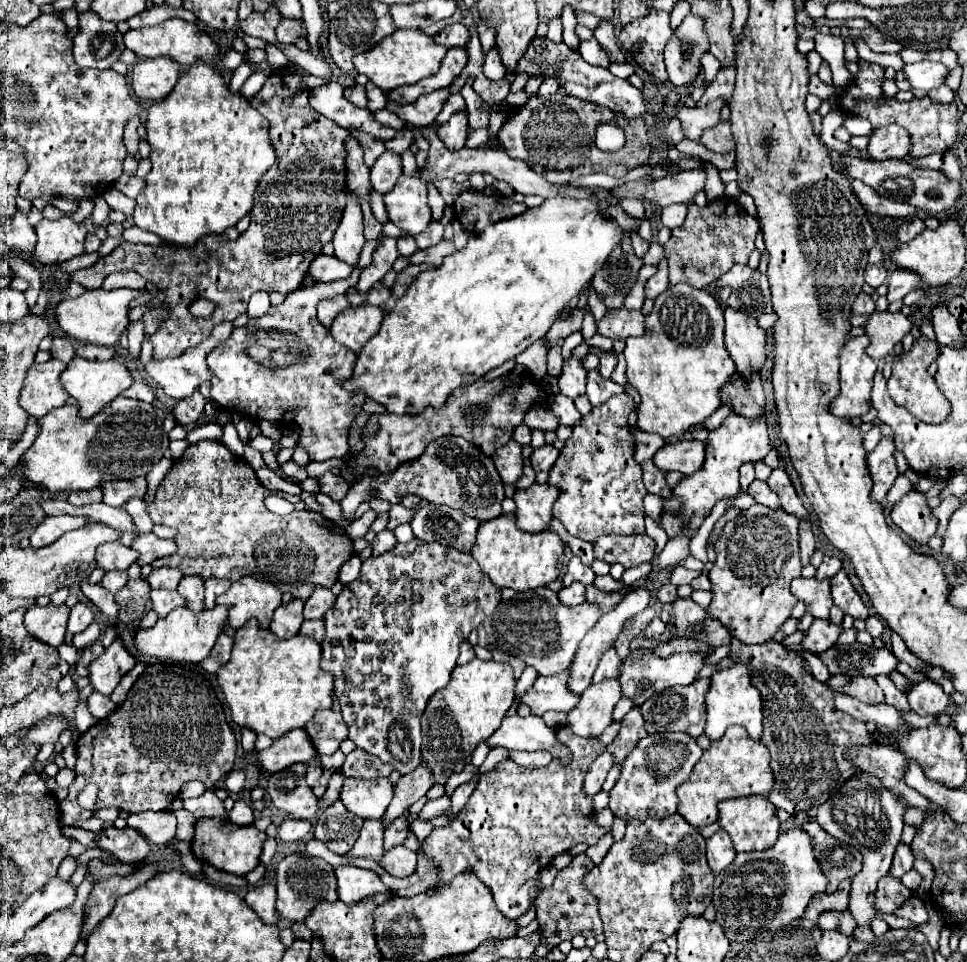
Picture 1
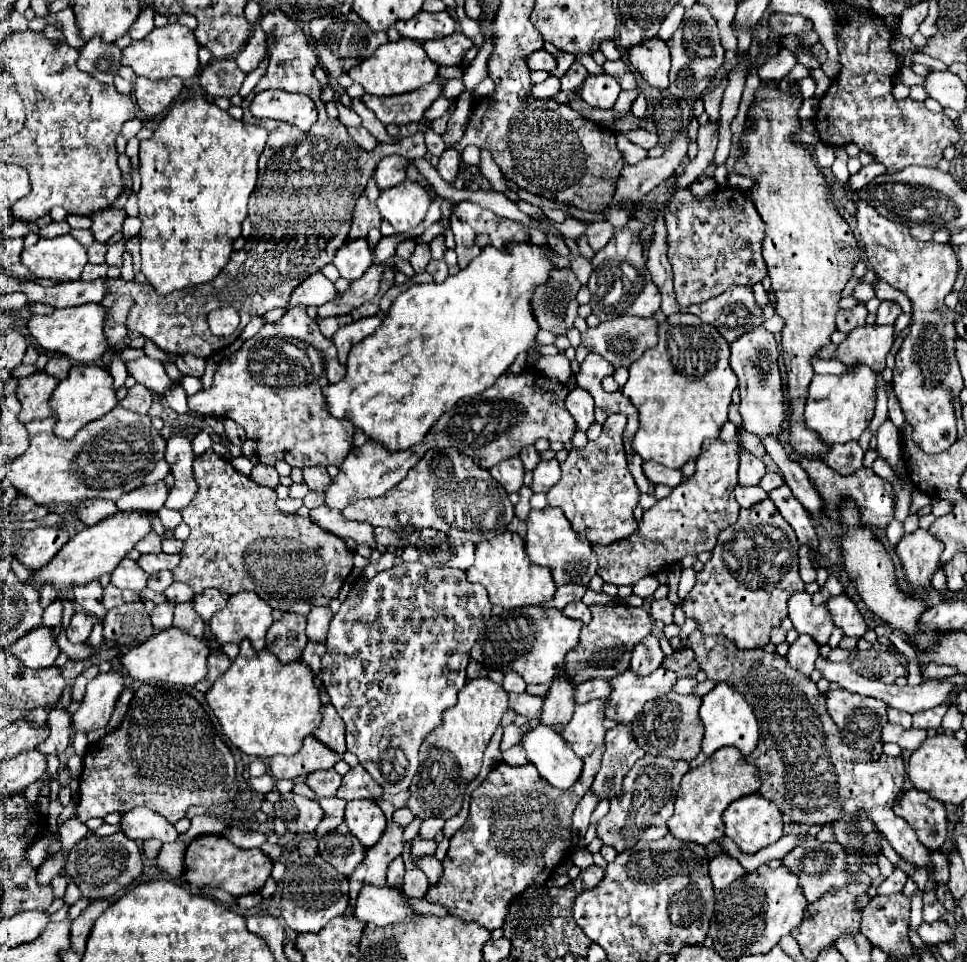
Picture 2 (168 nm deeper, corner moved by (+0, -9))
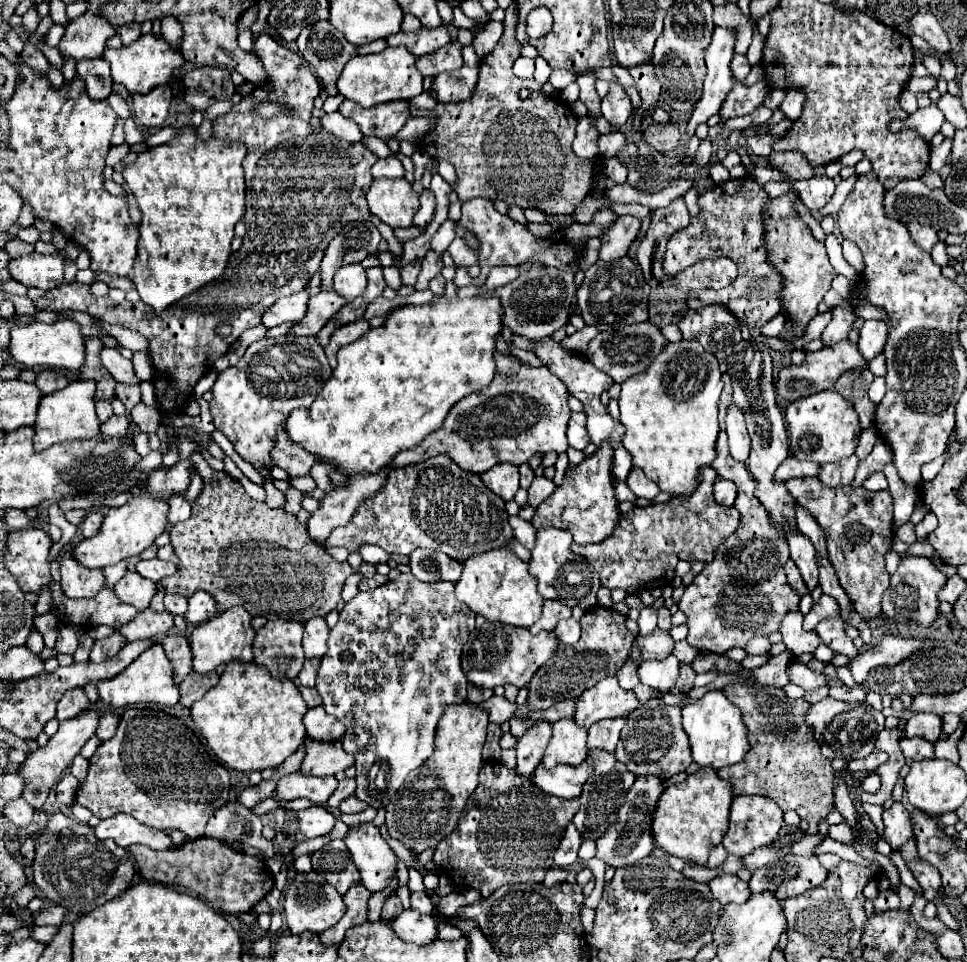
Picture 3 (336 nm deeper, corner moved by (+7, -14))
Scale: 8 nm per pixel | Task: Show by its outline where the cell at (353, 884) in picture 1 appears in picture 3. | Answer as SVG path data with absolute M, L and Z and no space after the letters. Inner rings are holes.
M403 910L393 922L389 922L393 932L411 944L427 946L439 938L439 928L433 916L419 914L417 910Z

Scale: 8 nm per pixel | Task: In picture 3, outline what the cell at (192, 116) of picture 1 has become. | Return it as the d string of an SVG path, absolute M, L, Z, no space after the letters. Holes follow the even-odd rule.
M183 126L177 138L167 144L149 148L123 170L125 184L129 186L143 214L139 228L141 238L133 264L133 282L141 300L151 306L155 314L161 314L183 296L199 290L223 274L231 256L233 228L245 214L245 180L241 166L245 156L247 148L241 142L217 138L203 142L195 136L193 126Z

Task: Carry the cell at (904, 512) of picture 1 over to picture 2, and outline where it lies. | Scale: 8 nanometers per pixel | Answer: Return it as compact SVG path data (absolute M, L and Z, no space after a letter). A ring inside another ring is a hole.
M918 529L914 533L906 533L898 541L896 551L902 559L906 579L912 583L912 587L928 587L930 577L940 563L940 539L934 537L930 531Z

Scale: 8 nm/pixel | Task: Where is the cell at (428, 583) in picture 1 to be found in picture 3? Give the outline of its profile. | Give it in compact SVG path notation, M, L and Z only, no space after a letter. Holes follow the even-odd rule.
M401 574L397 580L391 580L391 582L383 584L381 588L375 588L375 590L369 590L369 592L359 592L351 602L345 604L345 608L339 614L339 622L331 630L329 650L321 658L321 668L319 668L319 674L317 674L317 690L323 698L323 706L325 706L327 714L339 718L347 726L347 732L343 736L343 748L345 748L345 752L353 752L353 756L355 756L355 768L357 768L355 796L359 800L367 802L371 808L381 808L381 806L389 804L393 794L403 786L407 774L411 770L419 768L433 754L435 726L437 726L437 720L441 718L441 712L445 710L445 704L463 704L467 700L467 678L461 672L459 658L461 658L463 644L469 640L469 634L475 630L475 614L467 604L461 604L455 598L453 586L455 584L449 584L449 582L425 584L425 582L417 580L413 574Z

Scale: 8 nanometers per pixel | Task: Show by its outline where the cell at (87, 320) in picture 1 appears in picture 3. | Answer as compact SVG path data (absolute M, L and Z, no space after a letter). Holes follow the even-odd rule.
M59 318L55 324L31 324L25 328L11 328L11 346L9 356L15 364L21 364L29 370L33 368L61 368L61 370L77 370L81 368L81 360L85 360L85 338L81 336L79 324L69 318Z

